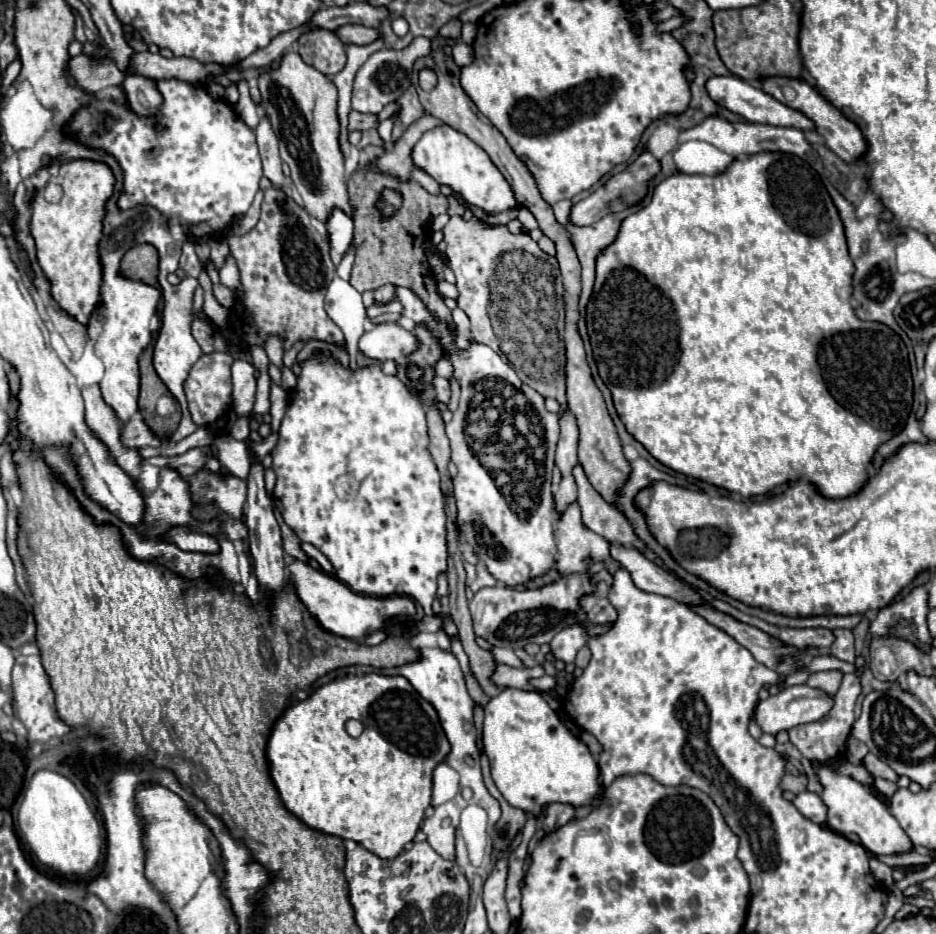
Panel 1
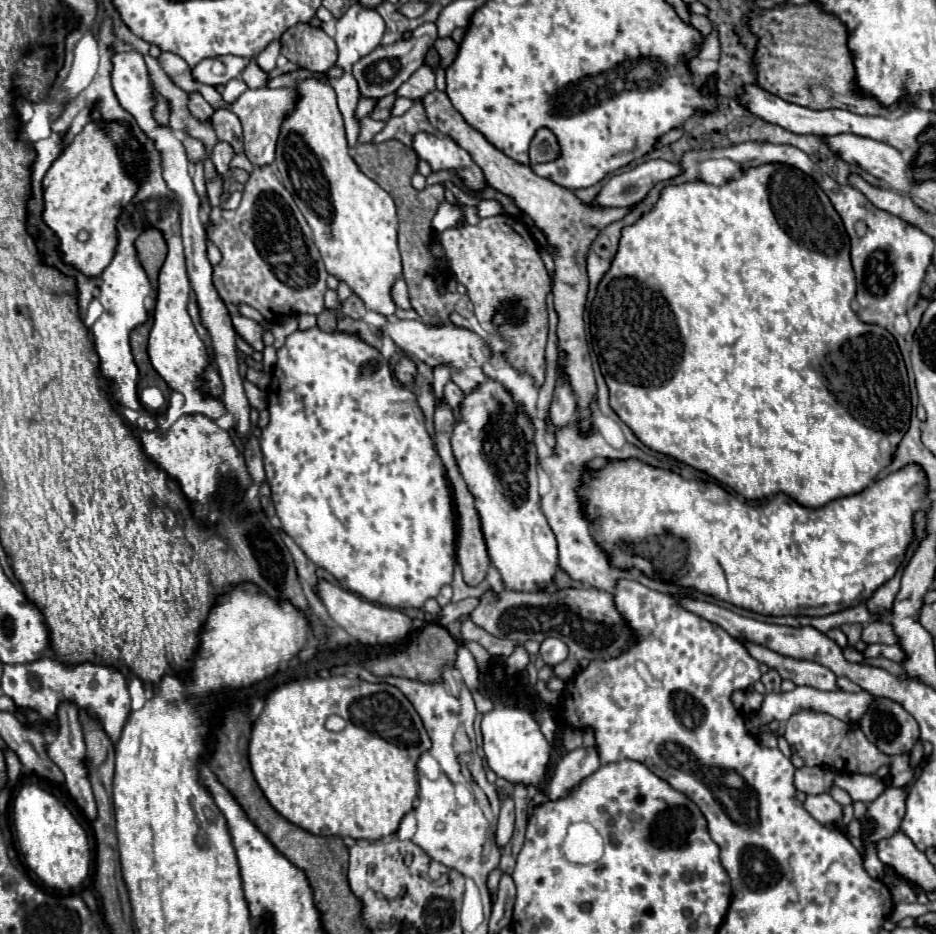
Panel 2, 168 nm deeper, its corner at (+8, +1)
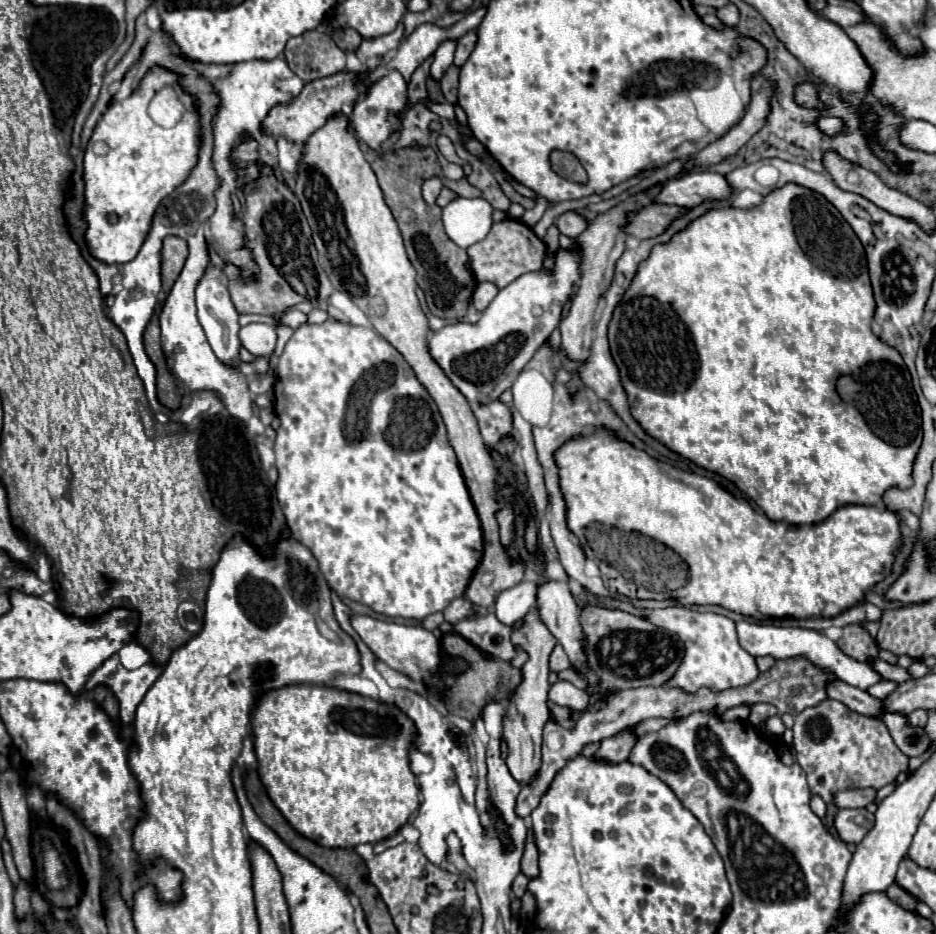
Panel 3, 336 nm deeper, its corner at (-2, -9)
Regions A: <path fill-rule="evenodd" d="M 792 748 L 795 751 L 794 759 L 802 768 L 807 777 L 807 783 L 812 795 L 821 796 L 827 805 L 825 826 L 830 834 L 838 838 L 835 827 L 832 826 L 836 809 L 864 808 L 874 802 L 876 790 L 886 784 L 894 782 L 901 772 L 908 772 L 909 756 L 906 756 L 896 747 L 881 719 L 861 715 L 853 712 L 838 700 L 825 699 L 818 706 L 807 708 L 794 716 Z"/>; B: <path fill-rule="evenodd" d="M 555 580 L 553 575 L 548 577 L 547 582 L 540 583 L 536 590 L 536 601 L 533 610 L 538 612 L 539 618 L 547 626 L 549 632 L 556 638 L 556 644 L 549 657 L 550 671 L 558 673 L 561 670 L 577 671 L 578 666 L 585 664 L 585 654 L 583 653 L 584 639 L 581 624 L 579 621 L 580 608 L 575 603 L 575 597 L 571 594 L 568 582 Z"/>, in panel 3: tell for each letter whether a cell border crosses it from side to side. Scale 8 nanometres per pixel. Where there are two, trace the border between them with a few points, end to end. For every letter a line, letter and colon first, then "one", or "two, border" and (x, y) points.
A: two, border (876, 789), (865, 787), (837, 790), (831, 796), (831, 802), (836, 808)
B: two, border (556, 641), (568, 657), (577, 664)

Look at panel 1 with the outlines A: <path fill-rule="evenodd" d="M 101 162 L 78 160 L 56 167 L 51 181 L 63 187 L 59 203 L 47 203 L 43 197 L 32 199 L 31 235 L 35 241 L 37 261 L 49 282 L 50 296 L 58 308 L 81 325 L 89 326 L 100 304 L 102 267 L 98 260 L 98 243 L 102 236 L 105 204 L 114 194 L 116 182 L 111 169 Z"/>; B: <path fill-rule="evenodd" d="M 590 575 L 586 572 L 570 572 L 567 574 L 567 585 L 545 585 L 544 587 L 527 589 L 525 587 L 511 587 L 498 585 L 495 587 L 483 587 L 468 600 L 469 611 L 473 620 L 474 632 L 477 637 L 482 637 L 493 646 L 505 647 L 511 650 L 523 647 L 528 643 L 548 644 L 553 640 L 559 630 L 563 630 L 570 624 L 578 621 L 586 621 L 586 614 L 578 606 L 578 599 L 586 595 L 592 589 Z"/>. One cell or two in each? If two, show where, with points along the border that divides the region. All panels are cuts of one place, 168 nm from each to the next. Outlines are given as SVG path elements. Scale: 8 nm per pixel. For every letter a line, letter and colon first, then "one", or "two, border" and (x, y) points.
A: one
B: one

